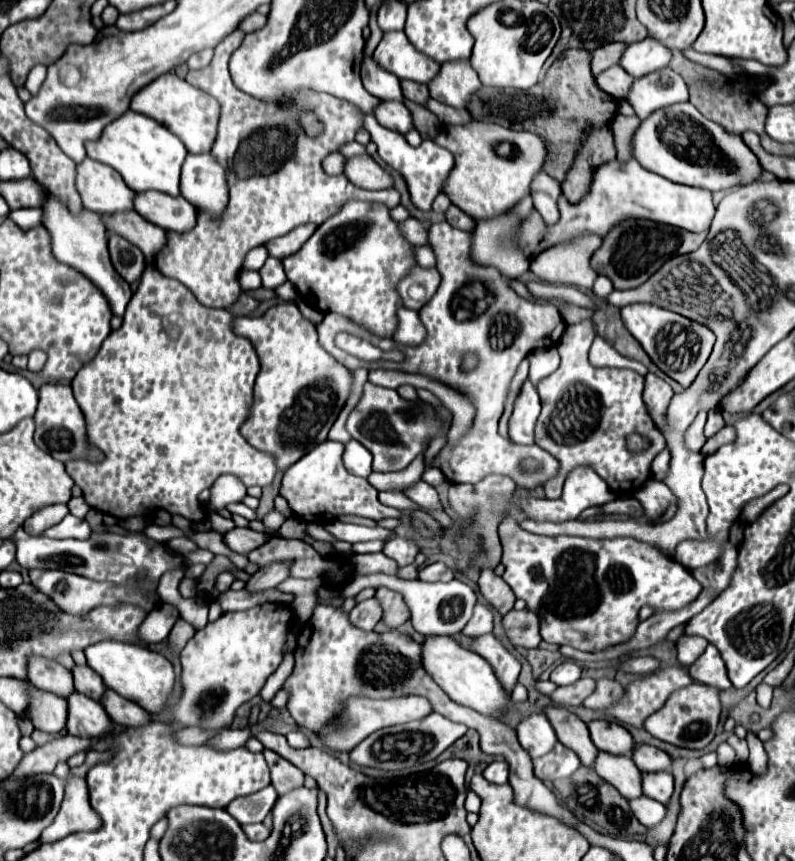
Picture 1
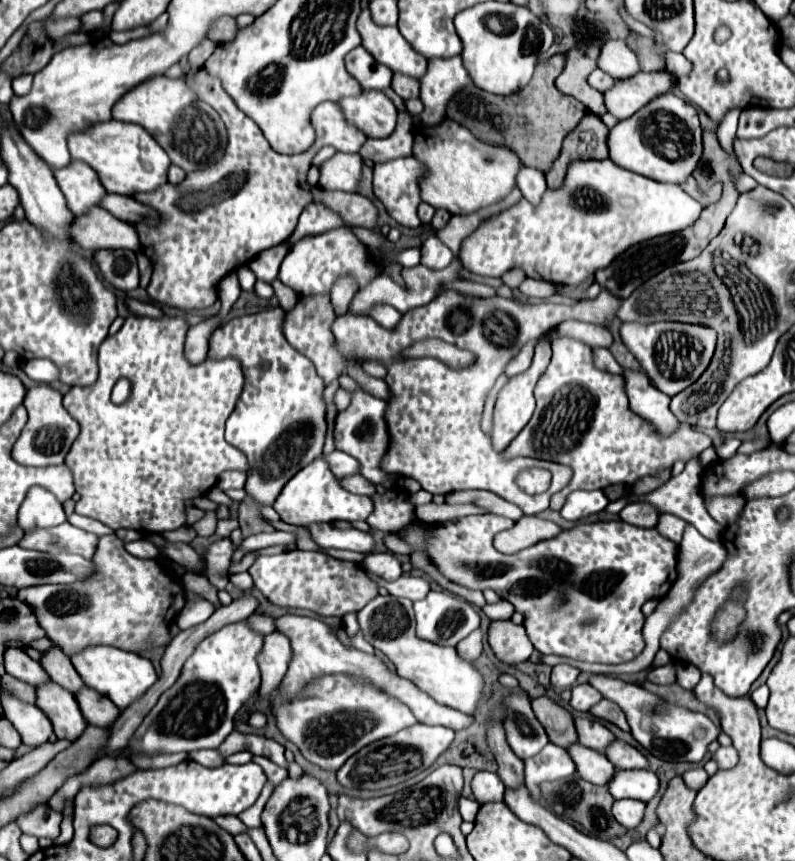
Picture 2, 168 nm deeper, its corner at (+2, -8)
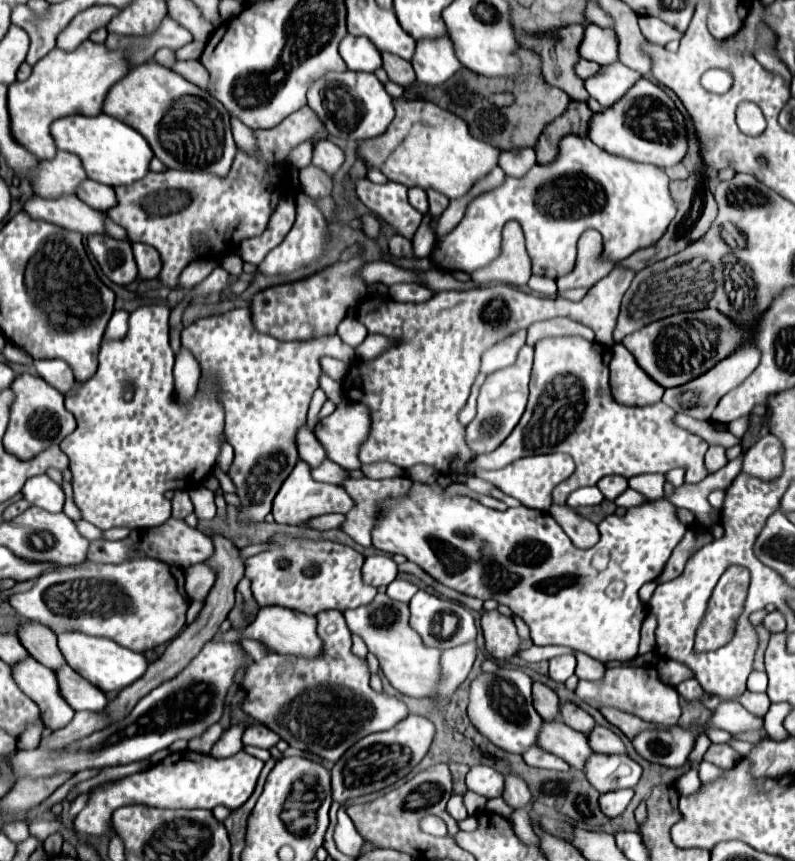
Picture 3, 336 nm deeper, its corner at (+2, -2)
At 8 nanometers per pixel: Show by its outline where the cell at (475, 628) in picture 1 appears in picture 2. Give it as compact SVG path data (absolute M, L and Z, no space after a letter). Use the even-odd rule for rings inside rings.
M481 628L473 630L473 634L463 638L455 648L457 648L459 656L465 658L467 662L477 660L477 656L483 652L483 632L481 632Z

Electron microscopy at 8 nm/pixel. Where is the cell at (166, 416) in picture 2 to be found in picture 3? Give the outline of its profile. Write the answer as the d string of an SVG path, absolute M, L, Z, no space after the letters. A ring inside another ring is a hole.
M165 304L141 306L131 312L129 332L123 340L101 344L95 376L83 382L77 394L65 396L65 408L77 420L75 432L61 442L61 450L69 458L73 502L81 518L99 530L161 526L171 518L171 502L165 498L165 492L179 488L185 480L205 480L215 464L225 424L217 386L207 382L203 392L197 392L189 406L179 404L173 396L173 362L175 358L169 346L169 308ZM127 386L133 388L131 402L123 398Z

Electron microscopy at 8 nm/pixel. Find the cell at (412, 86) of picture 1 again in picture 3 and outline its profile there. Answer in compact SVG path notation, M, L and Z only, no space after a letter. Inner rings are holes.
M381 54L381 56L383 56L383 68L385 68L389 80L397 82L403 88L409 86L411 82L415 82L415 72L413 72L411 62L401 60L399 56L393 56L393 54Z

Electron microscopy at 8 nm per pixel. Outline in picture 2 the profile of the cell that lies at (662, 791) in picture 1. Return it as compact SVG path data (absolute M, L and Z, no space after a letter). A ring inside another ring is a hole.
M617 770L609 792L615 800L633 798L641 802L649 802L659 792L659 778L651 770Z

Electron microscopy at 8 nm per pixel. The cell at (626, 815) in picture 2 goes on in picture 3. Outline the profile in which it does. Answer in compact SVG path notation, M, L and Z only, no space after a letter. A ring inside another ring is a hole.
M627 788L627 790L617 790L617 792L601 794L601 796L599 796L601 812L605 812L605 816L609 816L609 818L619 816L619 814L627 808L631 796L633 796L633 790L629 790L629 788Z

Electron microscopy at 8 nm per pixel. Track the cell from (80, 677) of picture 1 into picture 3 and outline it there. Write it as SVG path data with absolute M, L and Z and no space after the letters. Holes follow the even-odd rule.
M27 622L17 630L19 642L25 646L25 650L43 666L57 670L65 664L65 658L59 652L57 636L51 632L51 628L45 628L41 622Z

